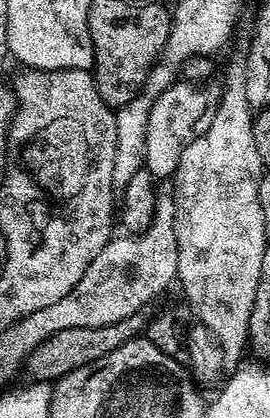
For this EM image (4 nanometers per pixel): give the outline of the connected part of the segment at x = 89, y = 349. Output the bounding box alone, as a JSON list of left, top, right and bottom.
[24,313,146,383]

